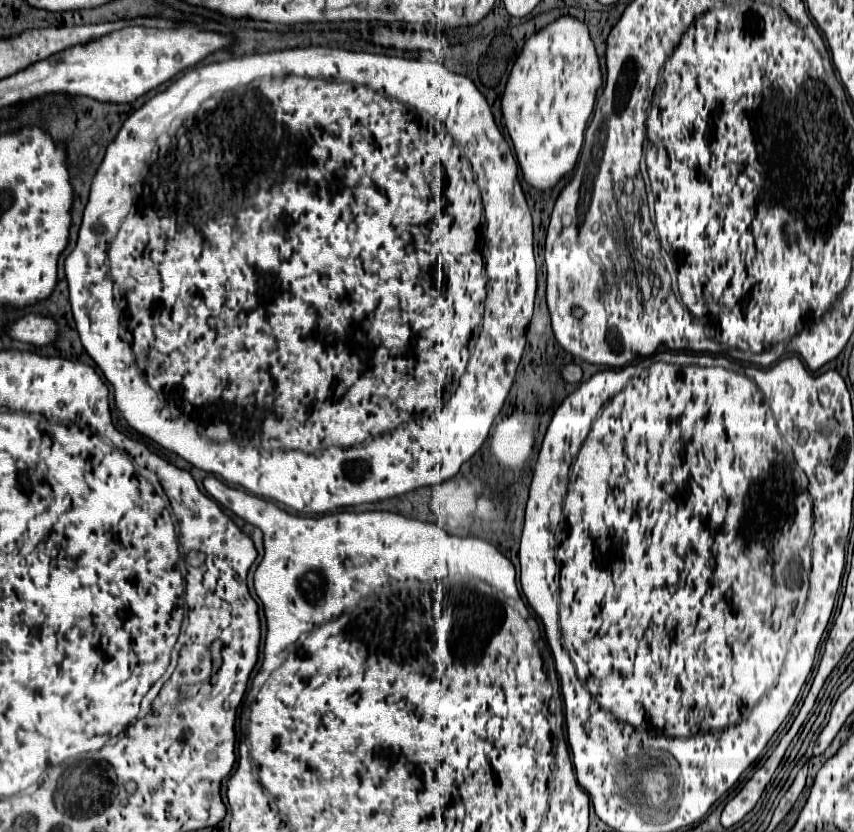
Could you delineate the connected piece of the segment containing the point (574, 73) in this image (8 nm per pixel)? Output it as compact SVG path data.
M563 15L553 23L545 25L543 29L539 29L535 35L531 35L525 41L509 73L505 93L501 99L501 113L507 133L513 141L517 163L521 167L527 185L531 185L537 191L549 191L567 173L575 169L579 151L585 141L585 129L591 121L597 101L597 91L601 89L601 85L603 85L603 75L601 75L595 43L589 35L589 27L577 17Z

